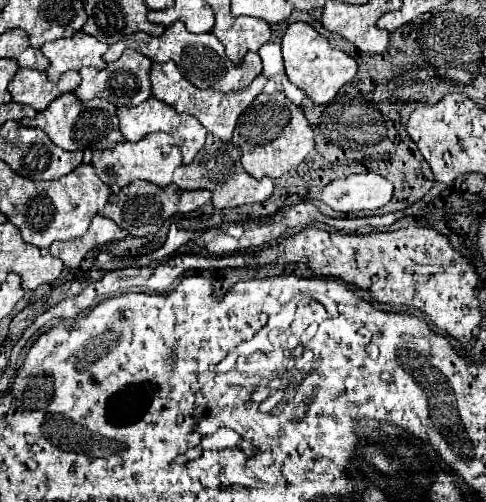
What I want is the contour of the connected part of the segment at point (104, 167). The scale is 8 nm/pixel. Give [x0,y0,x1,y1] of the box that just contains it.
[91,134,181,192]

